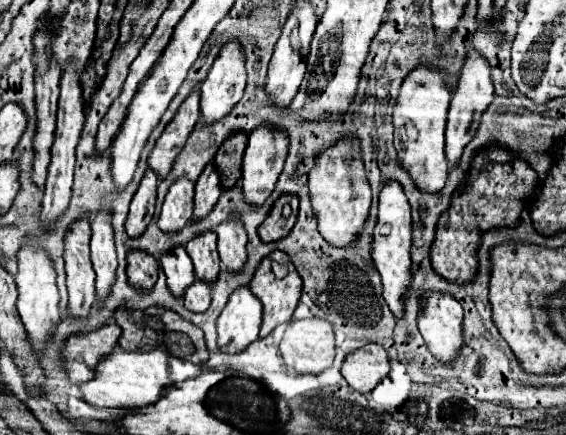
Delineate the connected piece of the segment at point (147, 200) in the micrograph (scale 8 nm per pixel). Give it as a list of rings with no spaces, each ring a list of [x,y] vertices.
[[[152,169],[144,171],[144,177],[140,181],[140,187],[130,203],[130,213],[126,219],[126,233],[130,237],[138,237],[146,225],[150,223],[154,215],[154,203],[156,203],[156,173]]]

